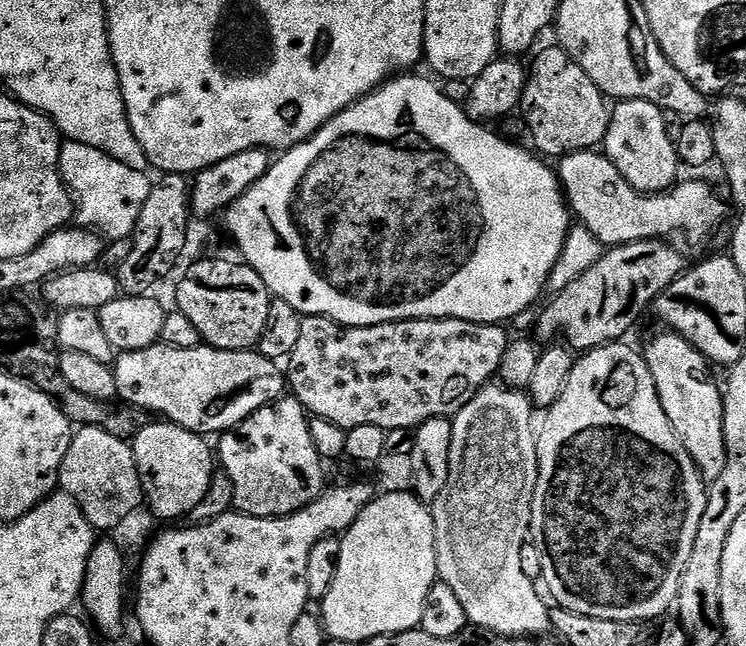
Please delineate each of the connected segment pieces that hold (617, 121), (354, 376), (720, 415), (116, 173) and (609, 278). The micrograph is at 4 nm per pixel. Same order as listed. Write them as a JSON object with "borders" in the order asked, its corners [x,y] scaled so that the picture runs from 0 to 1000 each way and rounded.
{"borders":[[[[834,155],[819,169],[815,183],[807,235],[858,299],[894,297],[908,283],[914,265],[906,224],[893,207],[889,173],[890,169],[870,155]]],[[[410,489],[405,498],[405,512],[399,522],[399,536],[394,536],[391,550],[383,559],[383,594],[390,611],[408,630],[408,636],[437,647],[437,653],[448,653],[462,666],[475,659],[512,659],[519,667],[534,666],[535,661],[562,663],[572,650],[588,644],[605,647],[625,628],[647,604],[653,594],[661,593],[662,584],[670,574],[673,548],[678,548],[684,522],[676,515],[677,509],[668,502],[637,502],[623,495],[529,495],[525,502],[503,502],[489,508],[462,508],[460,502],[448,498],[440,489]]],[[[885,511],[879,522],[861,539],[871,579],[879,593],[882,616],[898,659],[909,672],[914,690],[936,721],[938,737],[946,746],[961,743],[973,728],[976,698],[971,676],[971,608],[966,596],[949,584],[952,559],[924,526],[899,511]]],[[[92,215],[80,229],[79,263],[101,303],[102,344],[106,351],[121,351],[147,372],[173,370],[181,361],[185,333],[205,286],[197,268],[158,251],[126,226]]],[[[883,368],[816,382],[796,412],[752,452],[744,454],[729,478],[723,478],[716,506],[717,525],[740,529],[755,523],[760,537],[777,548],[806,539],[808,533],[835,528],[836,519],[857,498],[858,488],[867,477],[870,481],[875,475],[893,443],[920,420],[916,393],[895,378],[899,376],[894,370]]]]}

